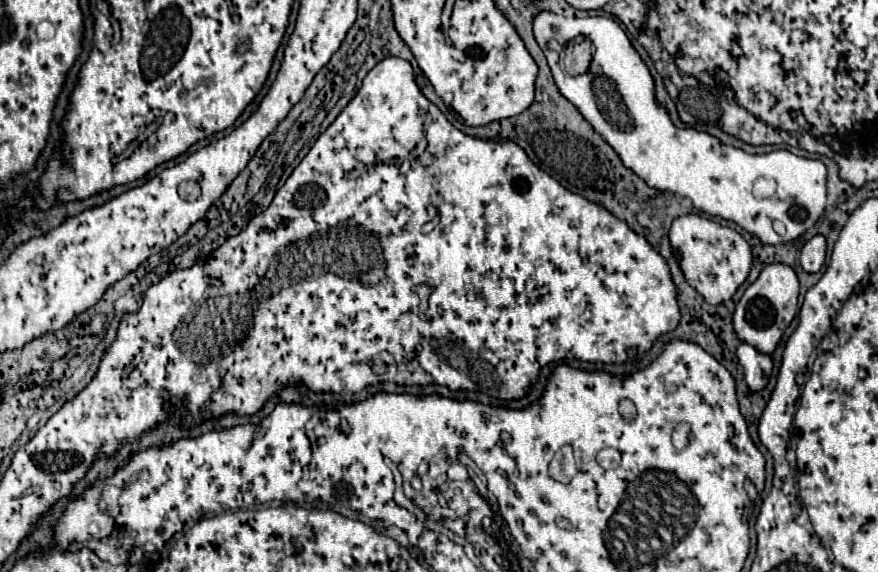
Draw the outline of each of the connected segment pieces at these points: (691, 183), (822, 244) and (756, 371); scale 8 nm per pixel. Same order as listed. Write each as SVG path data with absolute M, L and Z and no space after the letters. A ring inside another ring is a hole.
M541 11L533 19L533 33L547 57L561 95L565 95L593 125L593 129L619 153L625 167L635 171L649 187L689 197L703 213L735 221L767 245L797 239L803 231L811 229L825 211L827 169L821 161L797 157L783 149L765 155L749 155L731 145L723 145L719 139L697 129L677 129L667 111L655 101L655 85L649 69L631 47L625 31L611 17L569 19ZM581 35L591 39L597 51L587 73L571 77L557 67L559 51L567 41ZM597 77L601 77L605 85L595 87ZM759 177L773 179L777 183L775 193L767 199L755 199L751 193L751 185ZM775 219L785 223L785 237L777 237L773 231Z
M815 235L811 237L799 255L799 263L807 273L817 273L823 263L825 263L825 249L827 249L827 241L823 235Z
M739 343L737 357L739 357L739 363L745 371L745 381L747 381L749 389L751 391L761 391L767 385L767 379L769 379L771 369L773 369L771 355L765 355L765 353L757 351L749 343Z

